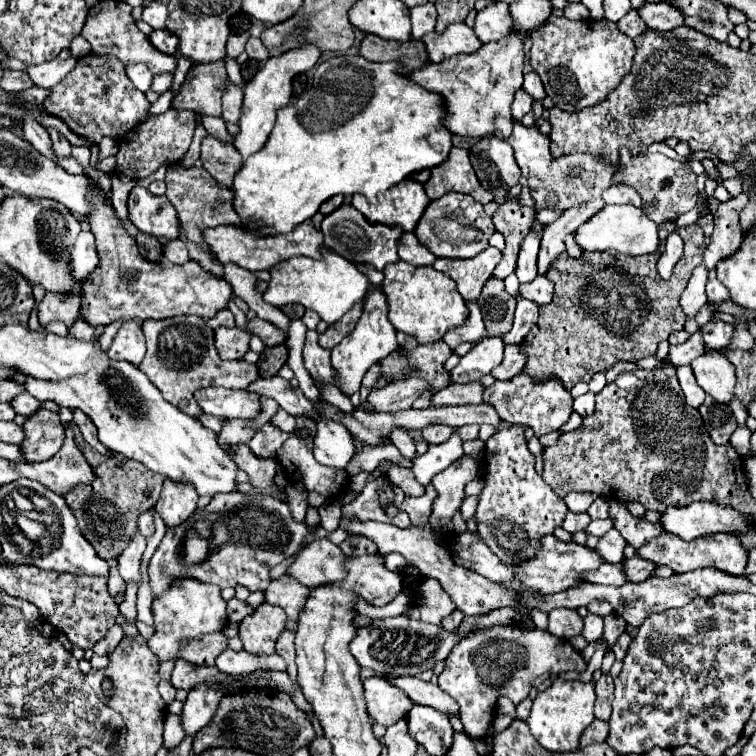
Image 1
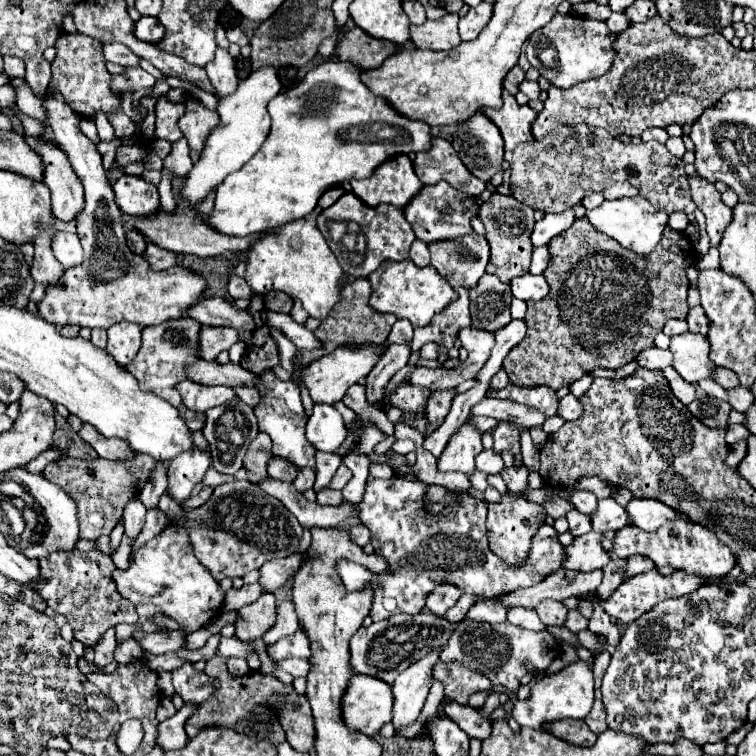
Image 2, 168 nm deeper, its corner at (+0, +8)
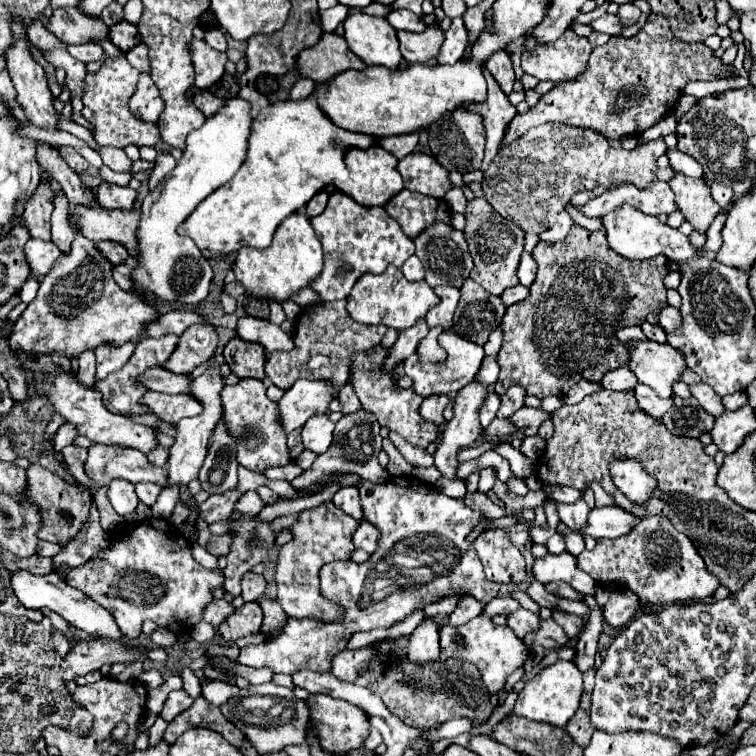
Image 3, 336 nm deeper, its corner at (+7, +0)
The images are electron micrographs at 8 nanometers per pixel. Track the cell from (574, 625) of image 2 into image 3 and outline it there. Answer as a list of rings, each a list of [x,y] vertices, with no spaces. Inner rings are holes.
[[[541,620],[537,632],[526,637],[524,638],[525,645],[543,646],[543,648],[551,648],[551,650],[559,650],[559,648],[567,646],[567,642],[569,642],[563,628],[553,620]]]

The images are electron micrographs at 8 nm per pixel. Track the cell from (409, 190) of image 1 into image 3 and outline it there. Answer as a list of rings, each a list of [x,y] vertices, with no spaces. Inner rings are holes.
[[[371,146],[367,150],[347,148],[343,160],[345,160],[345,166],[349,170],[349,180],[341,182],[337,188],[341,192],[345,192],[347,196],[351,196],[357,204],[363,204],[363,206],[383,206],[383,204],[387,204],[387,200],[391,196],[395,196],[397,192],[403,190],[401,176],[395,170],[397,158],[393,154],[389,154],[389,152],[385,152],[381,146]]]

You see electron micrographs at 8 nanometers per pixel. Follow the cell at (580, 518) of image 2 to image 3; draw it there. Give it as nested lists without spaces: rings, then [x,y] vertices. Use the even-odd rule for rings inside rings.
[[[553,534],[547,542],[545,542],[545,548],[549,554],[561,554],[565,550],[565,542],[563,542],[563,536],[559,534]]]

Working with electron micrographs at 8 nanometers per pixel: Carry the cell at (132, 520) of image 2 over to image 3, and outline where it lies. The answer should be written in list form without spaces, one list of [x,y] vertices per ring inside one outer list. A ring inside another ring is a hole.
[[[113,480],[107,486],[107,498],[109,498],[113,510],[117,510],[117,514],[121,514],[121,516],[133,512],[139,502],[137,494],[133,492],[133,484],[127,480]]]

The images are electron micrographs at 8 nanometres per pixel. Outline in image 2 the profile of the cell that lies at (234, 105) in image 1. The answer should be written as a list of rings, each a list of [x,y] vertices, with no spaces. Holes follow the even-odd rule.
[[[218,48],[216,58],[212,62],[208,62],[204,68],[208,72],[208,78],[210,78],[218,98],[226,98],[228,94],[232,94],[238,88],[238,74],[236,74],[234,58],[226,50]]]

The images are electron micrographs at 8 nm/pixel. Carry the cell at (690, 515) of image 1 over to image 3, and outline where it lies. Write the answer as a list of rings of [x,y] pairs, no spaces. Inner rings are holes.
[[[617,506],[593,508],[589,512],[587,526],[581,528],[579,534],[591,536],[595,540],[601,540],[601,538],[619,538],[625,532],[629,532],[629,528],[633,528],[633,524],[637,524],[637,520],[639,518],[635,518],[633,514],[625,514]]]

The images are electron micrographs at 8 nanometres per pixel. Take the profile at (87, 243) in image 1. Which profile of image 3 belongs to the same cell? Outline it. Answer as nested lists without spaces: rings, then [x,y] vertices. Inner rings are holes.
[[[29,238],[23,246],[23,252],[29,264],[31,276],[45,276],[61,256],[61,252],[57,252],[57,246],[53,242],[47,242],[41,238]]]

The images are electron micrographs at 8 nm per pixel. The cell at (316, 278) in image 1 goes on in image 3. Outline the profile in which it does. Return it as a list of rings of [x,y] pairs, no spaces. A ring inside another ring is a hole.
[[[295,212],[283,220],[273,236],[269,248],[241,248],[233,266],[237,280],[245,286],[247,294],[255,298],[277,298],[287,300],[291,294],[309,286],[309,280],[323,268],[323,250],[317,240],[311,222],[305,214]]]

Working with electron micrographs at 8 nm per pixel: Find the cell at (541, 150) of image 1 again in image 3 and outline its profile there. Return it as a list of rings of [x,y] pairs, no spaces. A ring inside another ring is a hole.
[[[483,68],[483,72],[485,72],[485,78],[487,78],[487,98],[485,98],[485,102],[479,102],[479,104],[467,104],[467,108],[475,110],[483,116],[485,130],[487,130],[483,166],[487,166],[495,158],[495,154],[499,152],[505,128],[517,112],[515,112],[515,106],[509,102],[507,94],[503,94],[501,88],[497,86],[497,82],[489,74],[489,70]]]

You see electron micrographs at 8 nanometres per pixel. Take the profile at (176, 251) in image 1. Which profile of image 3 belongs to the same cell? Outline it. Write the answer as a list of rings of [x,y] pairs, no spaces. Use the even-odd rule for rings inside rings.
[[[129,256],[119,266],[113,268],[113,280],[119,284],[119,288],[129,290],[131,288],[131,270],[137,264],[137,256]]]

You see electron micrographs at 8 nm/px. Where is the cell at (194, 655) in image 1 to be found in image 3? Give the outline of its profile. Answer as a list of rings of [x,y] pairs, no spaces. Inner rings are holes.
[[[71,629],[75,641],[79,642],[71,646],[61,662],[65,682],[71,682],[77,676],[85,676],[93,670],[99,670],[103,664],[147,660],[147,652],[141,648],[137,648],[137,652],[125,652],[125,648],[113,648],[113,644],[105,644],[105,640],[88,640],[83,631]]]

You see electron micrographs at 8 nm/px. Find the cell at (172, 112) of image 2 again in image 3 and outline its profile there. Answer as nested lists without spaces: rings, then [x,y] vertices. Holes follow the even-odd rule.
[[[141,72],[139,82],[137,82],[137,90],[129,100],[129,110],[135,112],[135,116],[139,120],[157,122],[161,108],[163,108],[163,104],[161,104],[161,96],[157,92],[157,86],[153,84],[153,80],[147,72]]]

